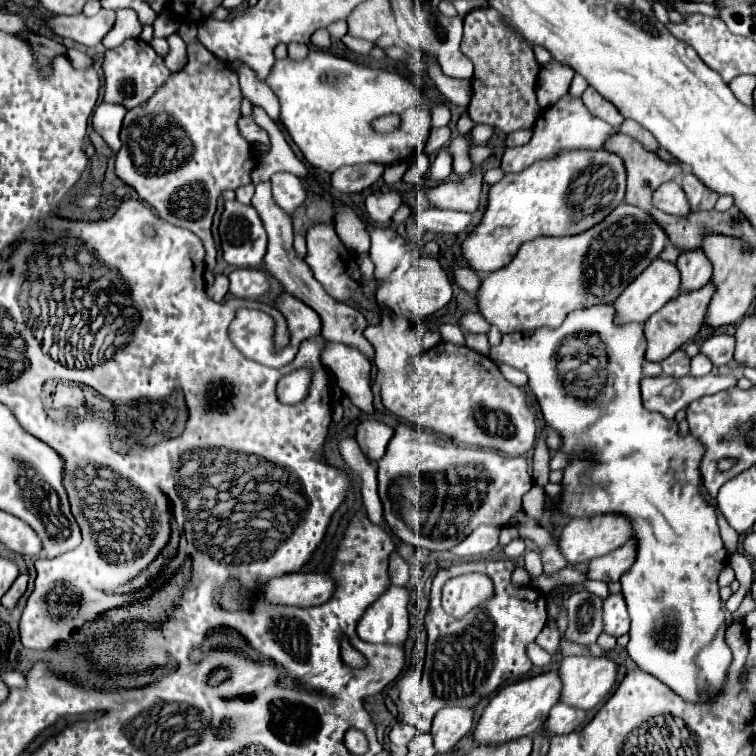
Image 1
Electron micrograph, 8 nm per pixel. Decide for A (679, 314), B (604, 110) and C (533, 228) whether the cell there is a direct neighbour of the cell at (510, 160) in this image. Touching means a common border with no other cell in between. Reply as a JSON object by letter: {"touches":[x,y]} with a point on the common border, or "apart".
{"A":"apart","B":{"touches":[597,117]},"C":{"touches":[553,156]}}

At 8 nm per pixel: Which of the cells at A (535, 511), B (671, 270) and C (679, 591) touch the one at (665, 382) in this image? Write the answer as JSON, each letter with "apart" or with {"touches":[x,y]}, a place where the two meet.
{"A":"apart","B":"apart","C":{"touches":[648,409]}}

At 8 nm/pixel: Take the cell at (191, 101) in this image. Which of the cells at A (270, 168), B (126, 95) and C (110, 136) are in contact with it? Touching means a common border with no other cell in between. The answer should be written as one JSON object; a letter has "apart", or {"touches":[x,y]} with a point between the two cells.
{"A":{"touches":[252,169]},"B":{"touches":[152,95]},"C":{"touches":[120,132]}}

